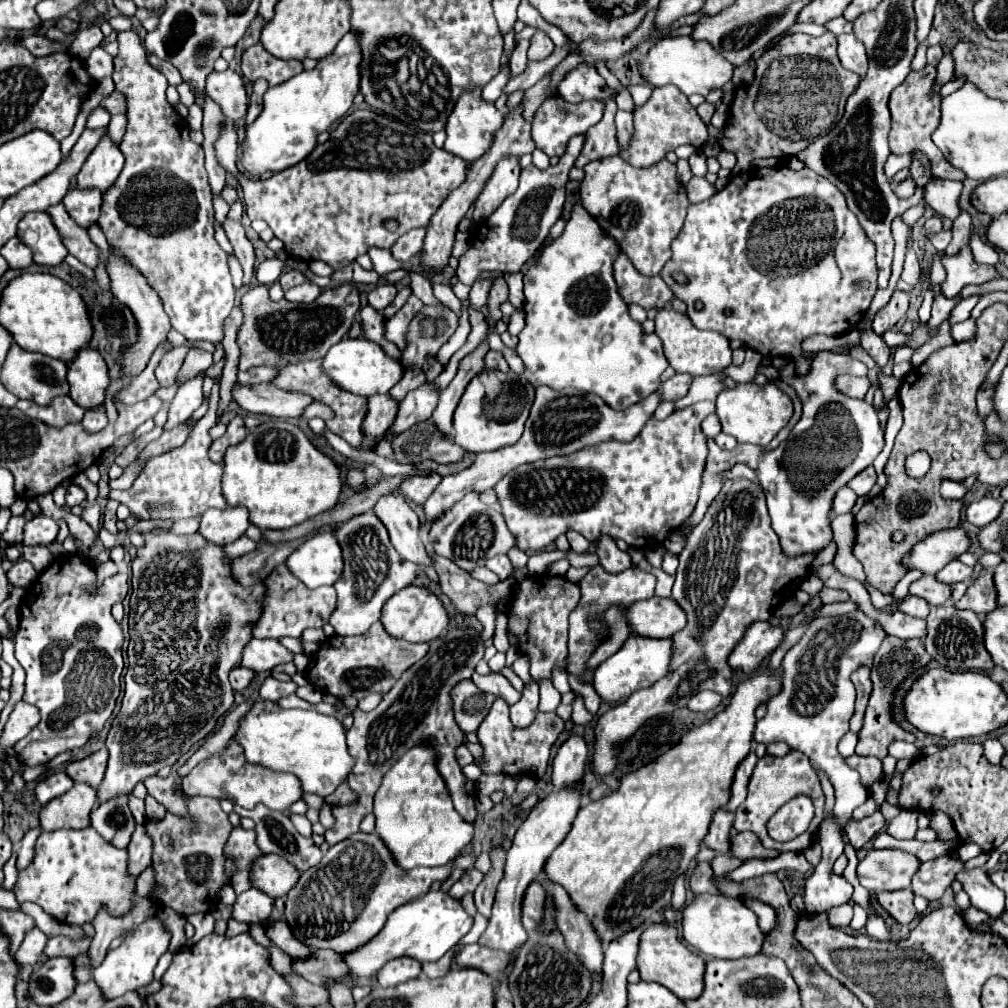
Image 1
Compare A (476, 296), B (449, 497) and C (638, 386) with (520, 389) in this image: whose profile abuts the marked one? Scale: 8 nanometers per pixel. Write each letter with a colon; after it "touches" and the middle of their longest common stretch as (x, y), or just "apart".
A: apart
B: touches (522, 432)
C: touches (528, 382)

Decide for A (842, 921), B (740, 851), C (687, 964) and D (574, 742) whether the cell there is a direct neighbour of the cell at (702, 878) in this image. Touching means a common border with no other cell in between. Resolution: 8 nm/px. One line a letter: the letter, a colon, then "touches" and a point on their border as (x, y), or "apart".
A: apart
B: apart
C: apart
D: apart

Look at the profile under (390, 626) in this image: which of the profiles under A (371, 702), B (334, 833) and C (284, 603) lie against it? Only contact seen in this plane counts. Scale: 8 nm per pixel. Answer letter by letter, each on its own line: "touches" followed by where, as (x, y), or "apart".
A: apart
B: touches (439, 635)
C: apart

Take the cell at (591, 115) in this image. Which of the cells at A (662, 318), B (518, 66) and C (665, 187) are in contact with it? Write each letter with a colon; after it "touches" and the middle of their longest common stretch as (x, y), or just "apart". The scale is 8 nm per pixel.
A: apart
B: apart
C: apart

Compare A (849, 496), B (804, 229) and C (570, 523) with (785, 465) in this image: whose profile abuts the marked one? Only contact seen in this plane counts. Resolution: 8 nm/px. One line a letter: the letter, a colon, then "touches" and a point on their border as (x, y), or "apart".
A: touches (834, 496)
B: touches (796, 373)
C: touches (700, 482)

